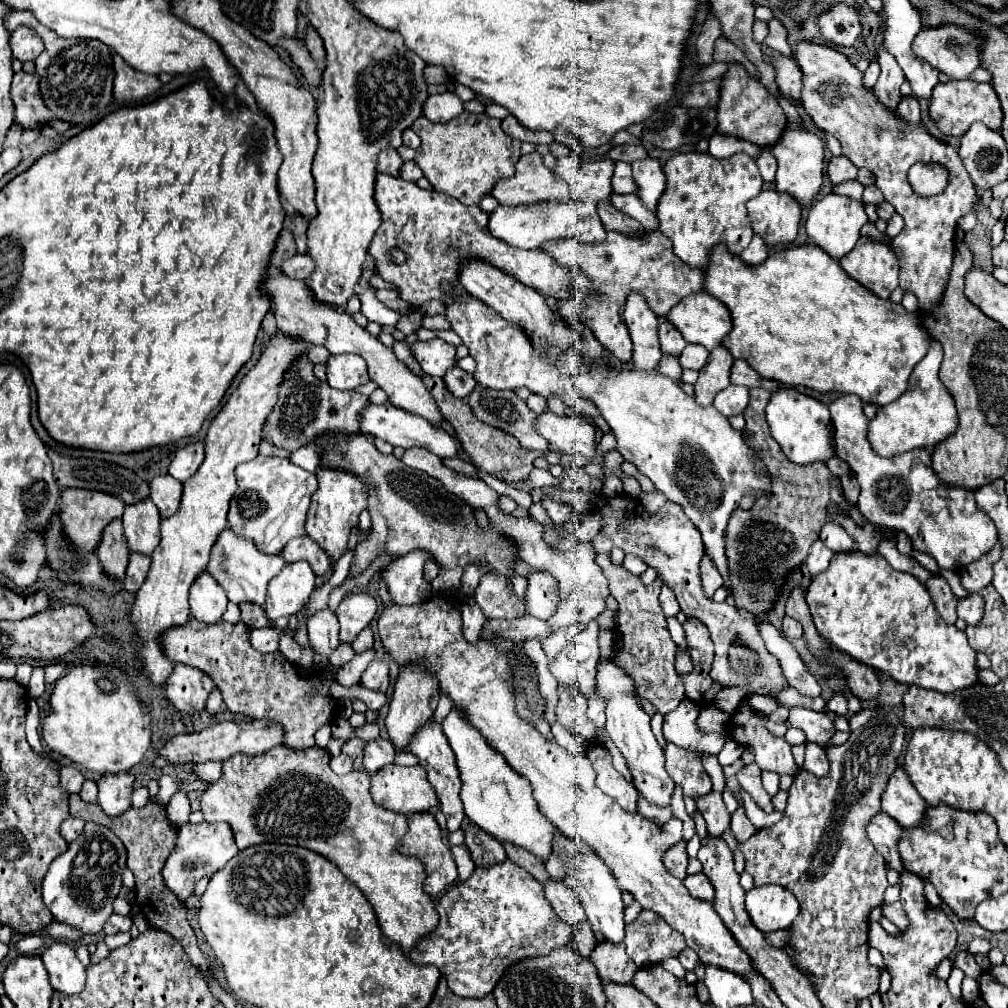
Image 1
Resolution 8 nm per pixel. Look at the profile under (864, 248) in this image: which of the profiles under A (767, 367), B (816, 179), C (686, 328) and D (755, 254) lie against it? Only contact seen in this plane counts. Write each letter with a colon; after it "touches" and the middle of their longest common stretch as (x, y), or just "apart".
A: touches (859, 282)
B: apart
C: apart
D: apart

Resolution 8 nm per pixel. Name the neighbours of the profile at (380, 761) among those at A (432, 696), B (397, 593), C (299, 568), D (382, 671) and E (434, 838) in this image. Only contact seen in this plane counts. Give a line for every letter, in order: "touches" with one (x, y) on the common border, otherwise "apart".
A: touches (392, 744)
B: apart
C: apart
D: apart
E: apart

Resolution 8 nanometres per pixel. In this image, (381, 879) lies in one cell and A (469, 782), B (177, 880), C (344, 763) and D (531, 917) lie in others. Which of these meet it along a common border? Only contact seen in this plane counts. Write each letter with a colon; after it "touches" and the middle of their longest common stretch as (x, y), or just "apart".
A: apart
B: touches (230, 830)
C: touches (335, 772)
D: touches (431, 930)

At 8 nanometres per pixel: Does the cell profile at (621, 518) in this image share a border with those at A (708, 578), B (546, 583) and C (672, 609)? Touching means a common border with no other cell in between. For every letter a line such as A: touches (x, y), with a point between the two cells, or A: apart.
A: touches (700, 579)
B: apart
C: touches (674, 595)

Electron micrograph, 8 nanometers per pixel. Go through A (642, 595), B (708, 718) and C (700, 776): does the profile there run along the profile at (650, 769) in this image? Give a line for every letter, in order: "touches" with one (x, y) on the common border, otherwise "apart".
A: touches (626, 674)
B: apart
C: touches (666, 769)

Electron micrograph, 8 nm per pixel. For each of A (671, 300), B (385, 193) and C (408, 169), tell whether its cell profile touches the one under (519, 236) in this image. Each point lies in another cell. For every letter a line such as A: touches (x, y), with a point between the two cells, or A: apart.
A: touches (575, 238)
B: touches (502, 240)
C: apart

